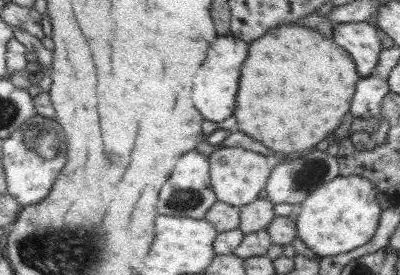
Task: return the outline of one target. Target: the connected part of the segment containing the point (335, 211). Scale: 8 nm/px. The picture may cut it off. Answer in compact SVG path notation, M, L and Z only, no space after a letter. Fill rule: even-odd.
M360 176L334 178L308 194L296 211L297 237L321 257L336 256L364 246L376 232L381 208L375 187Z

